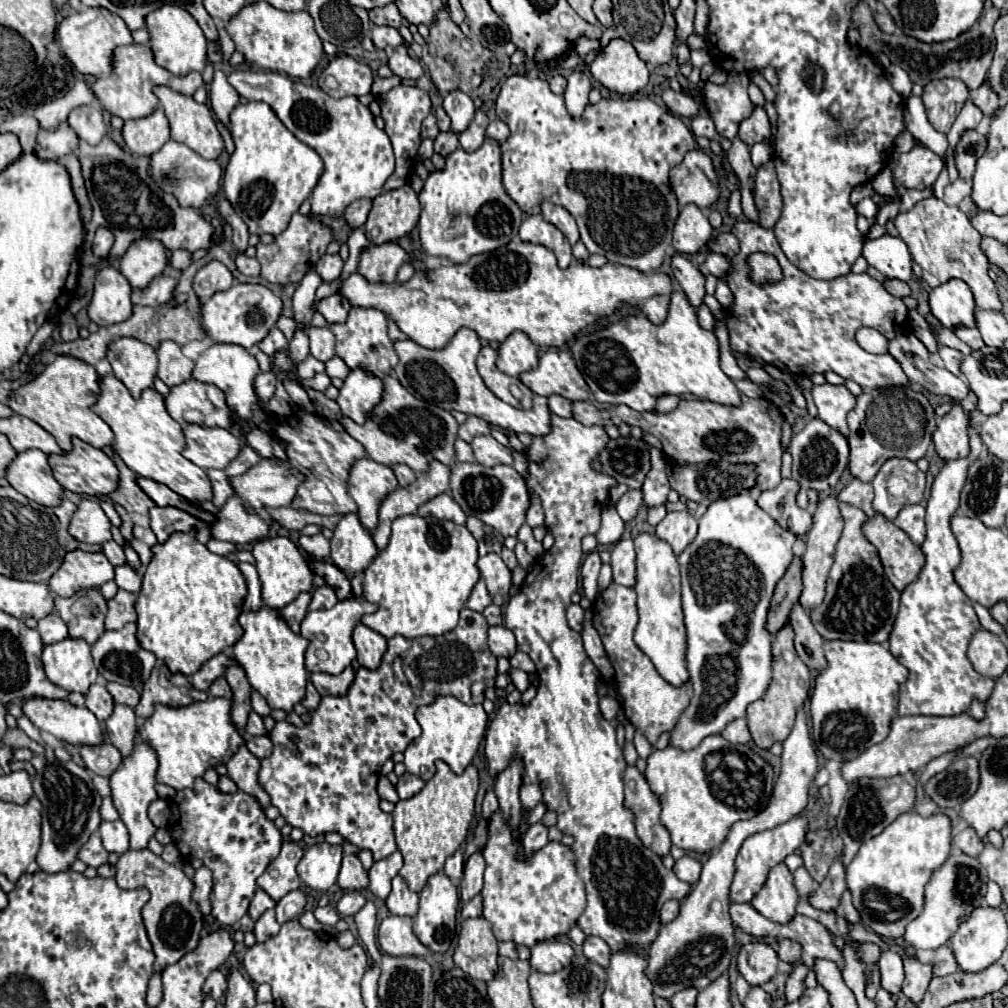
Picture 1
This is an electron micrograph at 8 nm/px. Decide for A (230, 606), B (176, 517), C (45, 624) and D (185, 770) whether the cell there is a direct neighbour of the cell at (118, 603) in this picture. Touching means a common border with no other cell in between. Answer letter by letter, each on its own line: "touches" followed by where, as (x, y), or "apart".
A: touches (134, 608)
B: apart
C: apart
D: apart

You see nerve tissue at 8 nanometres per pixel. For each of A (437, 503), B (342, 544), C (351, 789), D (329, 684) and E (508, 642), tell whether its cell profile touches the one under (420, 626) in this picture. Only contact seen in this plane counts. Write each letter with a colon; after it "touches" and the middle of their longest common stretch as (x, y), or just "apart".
A: touches (440, 518)
B: touches (370, 562)
C: touches (428, 635)
D: apart
E: apart

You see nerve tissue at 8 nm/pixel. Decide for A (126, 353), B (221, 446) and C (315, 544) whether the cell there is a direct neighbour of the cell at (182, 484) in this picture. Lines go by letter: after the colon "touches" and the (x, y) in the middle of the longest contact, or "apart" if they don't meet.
A: touches (127, 387)
B: touches (184, 456)
C: apart

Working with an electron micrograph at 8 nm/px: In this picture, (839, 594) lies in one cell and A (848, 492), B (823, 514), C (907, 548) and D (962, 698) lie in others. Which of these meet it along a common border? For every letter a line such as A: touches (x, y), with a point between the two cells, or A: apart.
A: touches (855, 506)
B: touches (833, 557)
C: touches (879, 557)
D: touches (895, 617)

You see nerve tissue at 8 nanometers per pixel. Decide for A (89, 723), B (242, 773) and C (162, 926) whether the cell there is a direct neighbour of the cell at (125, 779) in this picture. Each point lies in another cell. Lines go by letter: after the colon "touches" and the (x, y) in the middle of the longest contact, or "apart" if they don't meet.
A: apart
B: apart
C: touches (138, 850)

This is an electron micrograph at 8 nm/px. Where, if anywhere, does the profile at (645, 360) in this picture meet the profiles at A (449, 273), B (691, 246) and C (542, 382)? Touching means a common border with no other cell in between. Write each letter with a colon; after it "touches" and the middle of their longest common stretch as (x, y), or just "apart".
A: touches (666, 312)
B: apart
C: touches (580, 372)

